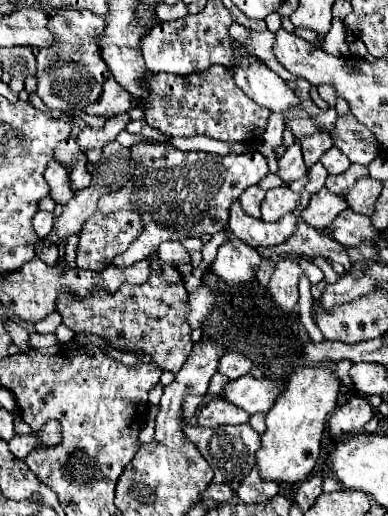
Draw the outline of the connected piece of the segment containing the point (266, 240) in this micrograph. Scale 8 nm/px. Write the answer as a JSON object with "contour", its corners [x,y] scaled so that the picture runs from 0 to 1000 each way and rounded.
{"contour":[[[603,386],[598,401],[593,401],[593,428],[588,428],[588,444],[634,475],[665,483],[665,479],[701,479],[701,475],[722,475],[737,463],[747,463],[763,448],[763,417],[742,413],[737,421],[727,421],[711,432],[680,432],[675,424],[649,424],[634,421],[634,413],[624,409],[613,386]]]}

